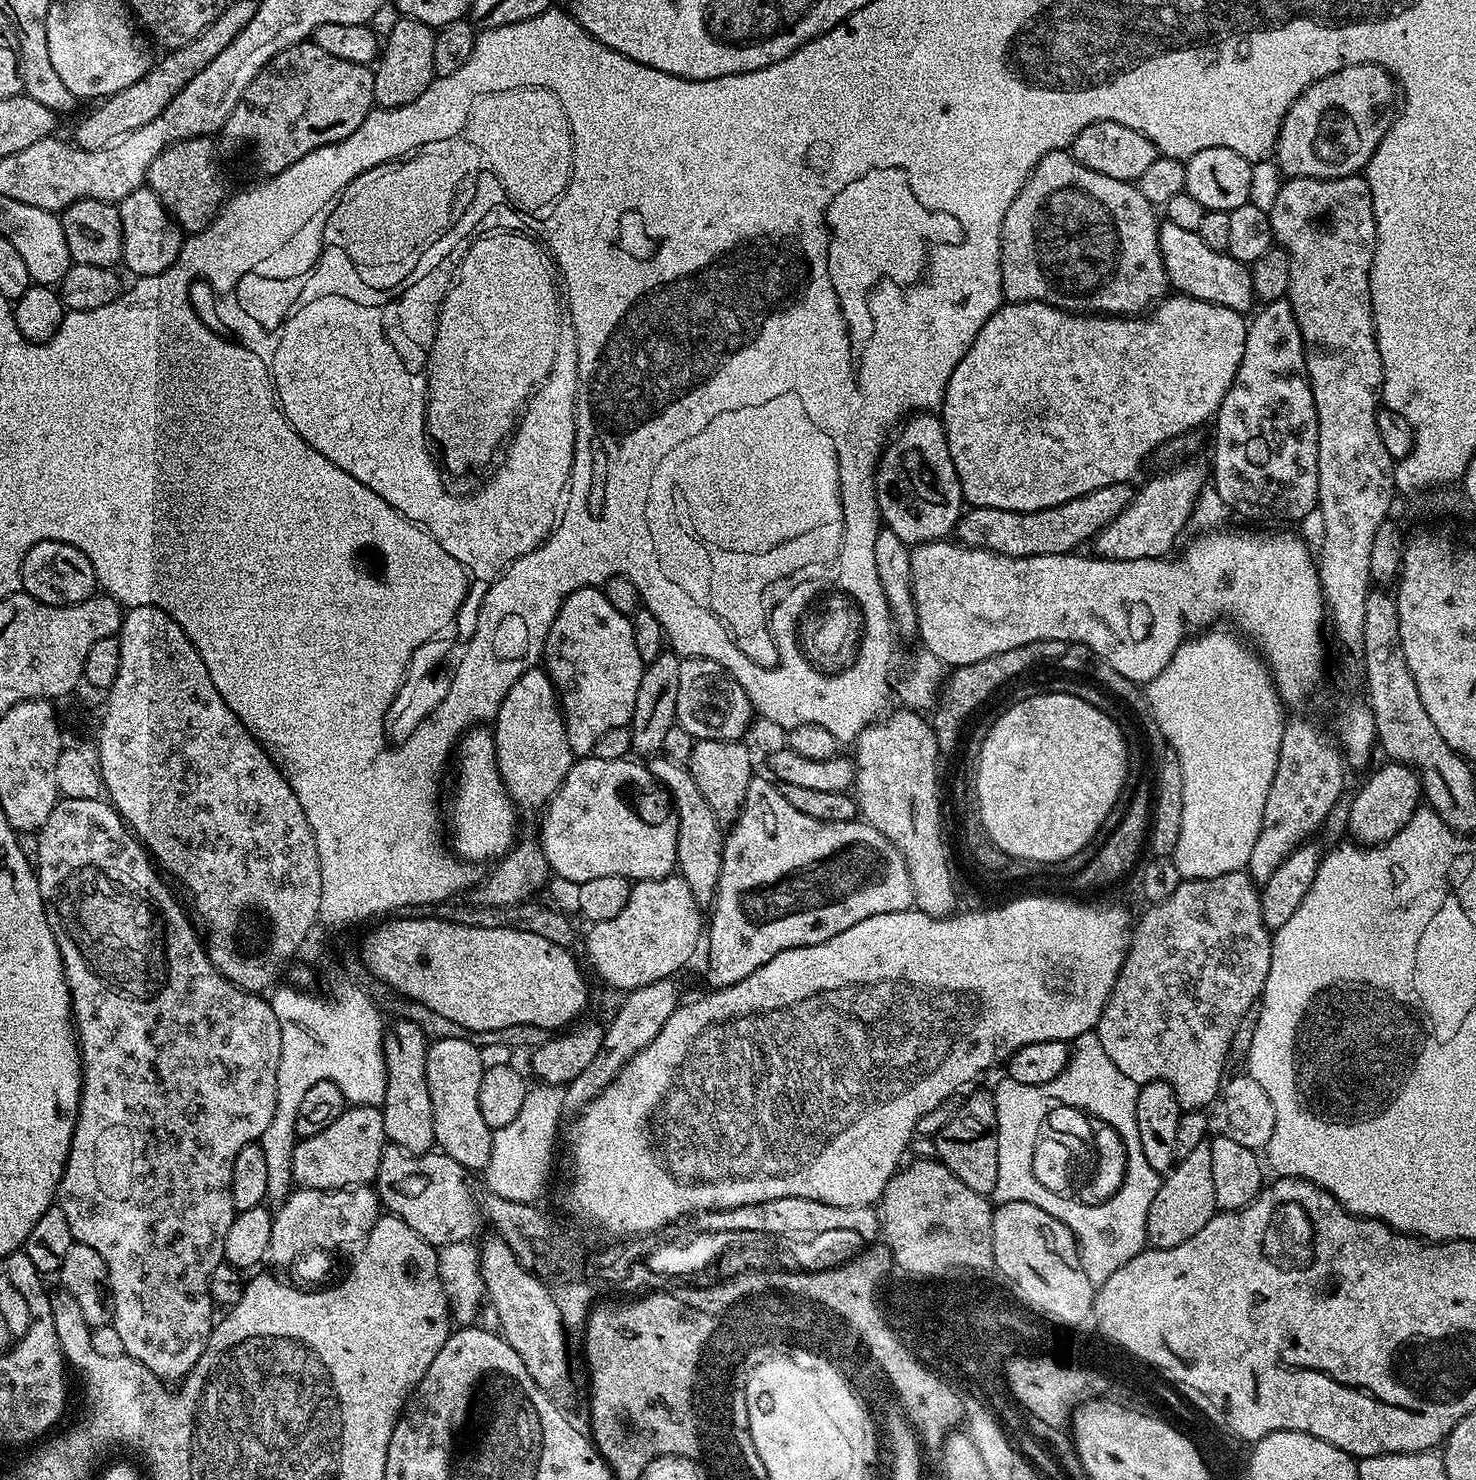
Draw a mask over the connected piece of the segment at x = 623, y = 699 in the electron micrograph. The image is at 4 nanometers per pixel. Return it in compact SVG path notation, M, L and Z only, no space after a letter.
M591 586L571 592L560 605L544 643L542 664L556 687L570 750L576 758L591 754L594 742L606 730L631 725L638 682L642 682L646 667L636 645L633 621L627 620L600 591Z

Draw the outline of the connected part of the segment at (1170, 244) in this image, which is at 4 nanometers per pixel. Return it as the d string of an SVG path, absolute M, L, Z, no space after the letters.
M1167 222L1159 225L1160 258L1168 275L1168 283L1181 296L1193 296L1202 302L1214 302L1241 314L1254 304L1252 274L1249 265L1238 262L1227 252L1210 250L1196 232L1182 230Z

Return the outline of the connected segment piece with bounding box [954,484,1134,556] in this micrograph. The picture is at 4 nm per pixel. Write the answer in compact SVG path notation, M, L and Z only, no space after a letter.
M1111 484L1085 496L1062 502L1037 512L1011 512L993 508L969 507L956 523L954 536L961 544L989 548L1003 556L1063 556L1077 551L1079 544L1091 541L1132 501L1134 492L1128 484Z

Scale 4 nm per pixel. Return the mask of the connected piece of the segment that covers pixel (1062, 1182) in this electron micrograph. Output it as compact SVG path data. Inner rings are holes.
M1072 1105L1062 1108L1062 1110L1056 1110L1054 1122L1056 1124L1042 1124L1042 1134L1068 1136L1068 1162L1070 1164L1064 1162L1064 1148L1045 1140L1042 1148L1038 1148L1038 1152L1034 1156L1034 1168L1036 1168L1034 1172L1038 1174L1040 1184L1048 1192L1056 1194L1059 1199L1065 1199L1067 1204L1076 1206L1084 1188L1090 1188L1090 1184L1096 1182L1096 1174L1102 1166L1102 1156L1106 1154L1106 1146L1102 1146L1098 1140L1106 1130L1110 1134L1114 1134L1115 1128L1108 1122L1104 1122L1098 1114L1081 1114L1079 1110L1076 1112L1076 1120L1074 1120Z

